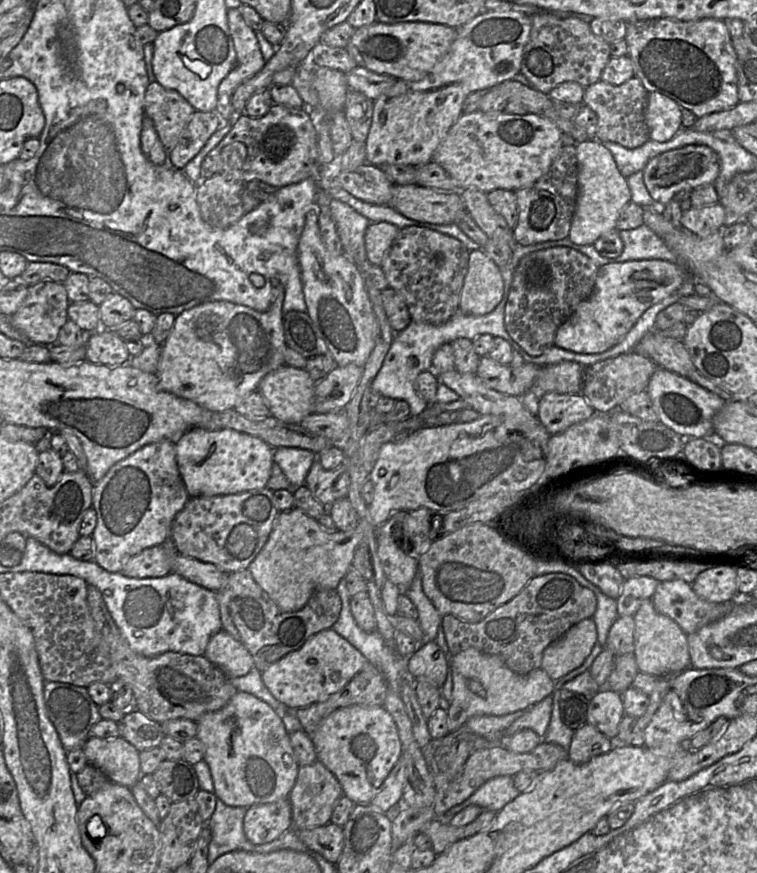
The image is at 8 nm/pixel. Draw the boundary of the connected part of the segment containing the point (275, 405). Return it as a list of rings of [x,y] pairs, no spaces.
[[[284,364],[261,380],[258,391],[271,415],[286,423],[300,424],[313,413],[315,385],[304,368]]]

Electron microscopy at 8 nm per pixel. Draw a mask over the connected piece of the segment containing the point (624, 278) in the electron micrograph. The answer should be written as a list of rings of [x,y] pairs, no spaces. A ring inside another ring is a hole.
[[[658,259],[599,267],[591,295],[558,327],[554,346],[579,354],[598,354],[610,349],[624,338],[647,309],[677,293],[689,277],[682,263]]]

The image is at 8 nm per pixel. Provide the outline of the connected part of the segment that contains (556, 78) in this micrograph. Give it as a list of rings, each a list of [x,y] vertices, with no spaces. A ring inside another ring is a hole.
[[[535,14],[530,40],[523,53],[521,73],[533,88],[544,94],[564,82],[577,82],[585,88],[600,80],[610,57],[610,44],[595,35],[588,23],[577,18]]]

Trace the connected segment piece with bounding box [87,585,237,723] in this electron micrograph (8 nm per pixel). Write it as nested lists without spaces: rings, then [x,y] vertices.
[[[88,585],[87,600],[91,615],[109,647],[117,680],[123,680],[131,686],[137,709],[151,719],[160,723],[172,719],[197,721],[203,714],[224,707],[237,693],[229,676],[204,655],[168,651],[154,657],[144,657],[135,653],[116,625],[101,592],[96,587]]]

